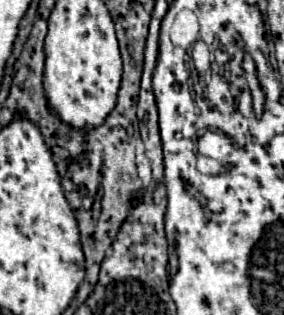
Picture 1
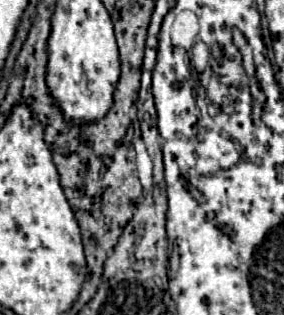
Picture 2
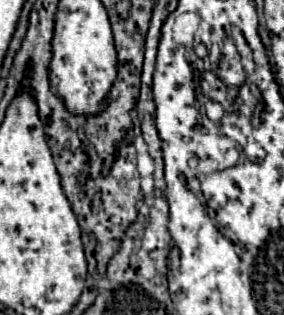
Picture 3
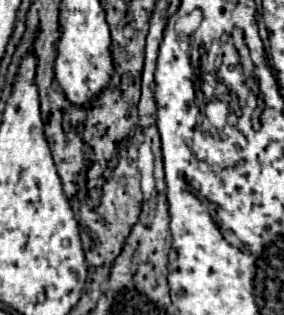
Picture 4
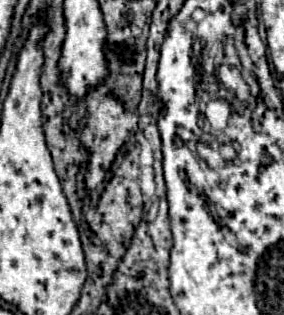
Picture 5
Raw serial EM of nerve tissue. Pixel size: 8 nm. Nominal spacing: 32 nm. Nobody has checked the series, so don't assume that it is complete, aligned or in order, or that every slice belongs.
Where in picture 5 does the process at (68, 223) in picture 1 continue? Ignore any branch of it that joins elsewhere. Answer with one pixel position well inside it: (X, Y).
(15, 227)

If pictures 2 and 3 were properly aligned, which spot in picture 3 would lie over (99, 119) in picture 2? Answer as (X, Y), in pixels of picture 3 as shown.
(99, 119)

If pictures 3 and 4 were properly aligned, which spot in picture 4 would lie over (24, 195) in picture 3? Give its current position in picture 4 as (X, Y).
(24, 195)

